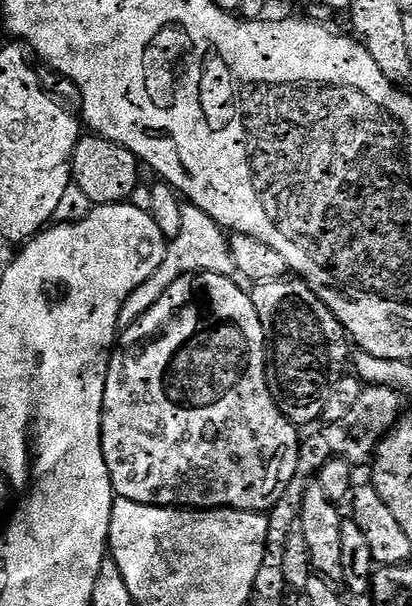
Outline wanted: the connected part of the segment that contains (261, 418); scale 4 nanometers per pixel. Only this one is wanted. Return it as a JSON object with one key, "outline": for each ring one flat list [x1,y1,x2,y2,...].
{"outline":[[201,273,182,275,133,325,122,328,117,342,107,360,103,420,101,421,101,449,105,465,109,469,111,487,120,499,128,499,150,507,181,507,184,509,214,509,228,507,234,511,270,512,273,505,285,493,285,489,300,474,300,428,284,417,273,401,267,384,267,338,253,309,253,301,246,290,242,291,230,275]]}

